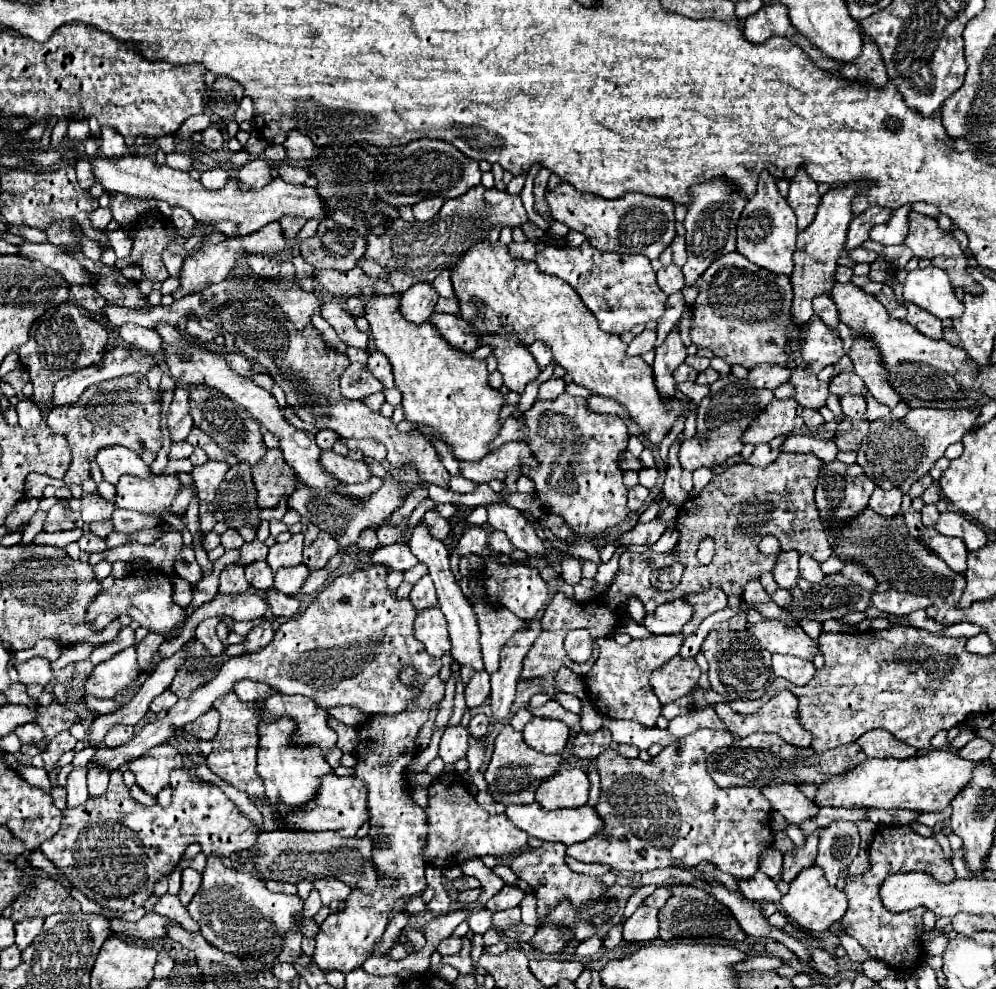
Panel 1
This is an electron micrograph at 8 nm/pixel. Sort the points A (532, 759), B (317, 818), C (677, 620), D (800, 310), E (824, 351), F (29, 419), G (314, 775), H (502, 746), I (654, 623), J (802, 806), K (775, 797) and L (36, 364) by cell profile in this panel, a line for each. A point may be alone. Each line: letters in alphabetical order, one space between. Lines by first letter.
A H
B
C I
D
E
F
G
J K
L

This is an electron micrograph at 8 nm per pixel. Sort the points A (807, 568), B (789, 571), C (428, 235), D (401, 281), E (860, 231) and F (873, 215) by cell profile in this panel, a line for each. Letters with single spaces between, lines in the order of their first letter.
A
B
C D
E F

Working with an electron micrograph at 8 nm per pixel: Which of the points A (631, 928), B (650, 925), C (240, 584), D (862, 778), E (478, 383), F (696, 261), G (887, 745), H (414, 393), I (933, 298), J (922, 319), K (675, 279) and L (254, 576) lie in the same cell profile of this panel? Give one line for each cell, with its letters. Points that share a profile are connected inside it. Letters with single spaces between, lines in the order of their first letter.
A B
C
D
E H
F
G
I
J
K
L

